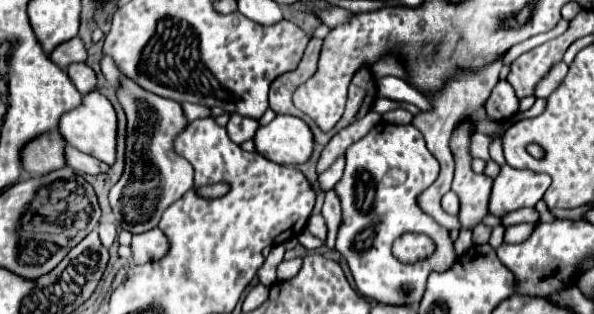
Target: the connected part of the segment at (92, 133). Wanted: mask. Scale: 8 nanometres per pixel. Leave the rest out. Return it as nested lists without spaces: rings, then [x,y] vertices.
[[[92,90],[88,94],[82,96],[82,102],[78,108],[62,114],[60,122],[58,122],[58,132],[62,134],[62,138],[66,140],[66,144],[106,162],[106,164],[114,164],[114,156],[116,156],[116,112],[112,108],[112,104],[108,102],[106,96],[102,96],[100,92]]]

